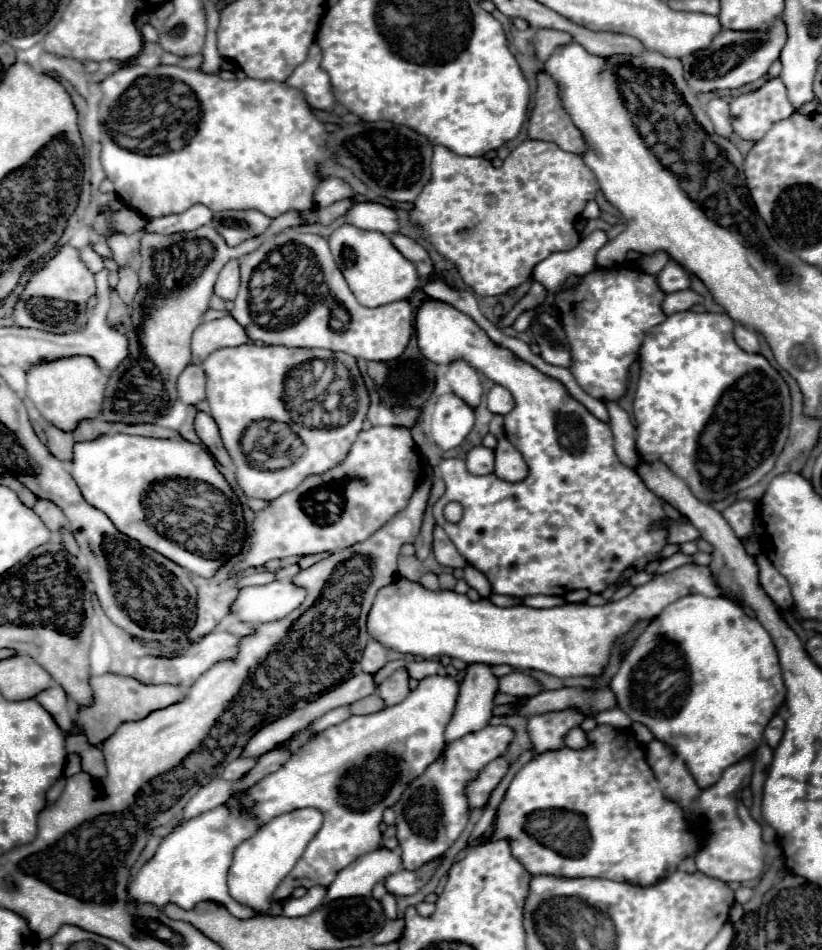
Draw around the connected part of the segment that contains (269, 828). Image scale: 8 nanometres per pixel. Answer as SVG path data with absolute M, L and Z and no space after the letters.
M316 808L292 810L288 814L276 816L272 822L262 826L252 838L242 842L234 852L234 862L228 872L230 896L240 904L254 908L258 914L282 914L282 906L272 902L272 892L294 868L296 860L304 854L304 848L316 836L322 824L322 814Z

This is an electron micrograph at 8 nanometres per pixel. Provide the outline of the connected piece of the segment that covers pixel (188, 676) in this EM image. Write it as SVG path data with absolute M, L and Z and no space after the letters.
M212 632L208 636L204 636L202 640L194 642L192 646L188 646L182 654L172 656L172 658L158 658L158 656L144 656L138 662L138 668L134 672L134 678L144 682L144 684L176 684L176 686L192 686L198 676L202 676L212 664L216 664L218 660L230 660L236 656L236 646L238 646L238 638L234 634L228 632Z

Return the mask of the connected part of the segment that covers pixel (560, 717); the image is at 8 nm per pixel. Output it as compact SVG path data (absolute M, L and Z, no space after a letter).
M566 708L560 712L536 714L528 720L528 734L536 754L548 750L560 750L564 746L566 734L584 722L584 714L576 708Z

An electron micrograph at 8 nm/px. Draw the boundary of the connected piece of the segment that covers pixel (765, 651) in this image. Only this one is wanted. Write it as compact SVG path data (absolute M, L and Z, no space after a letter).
M690 594L668 604L660 616L648 624L624 656L610 688L618 708L622 708L630 720L644 724L656 740L670 748L676 758L686 764L702 790L716 784L728 766L744 760L758 748L766 724L786 700L786 688L770 634L736 602L702 594Z

